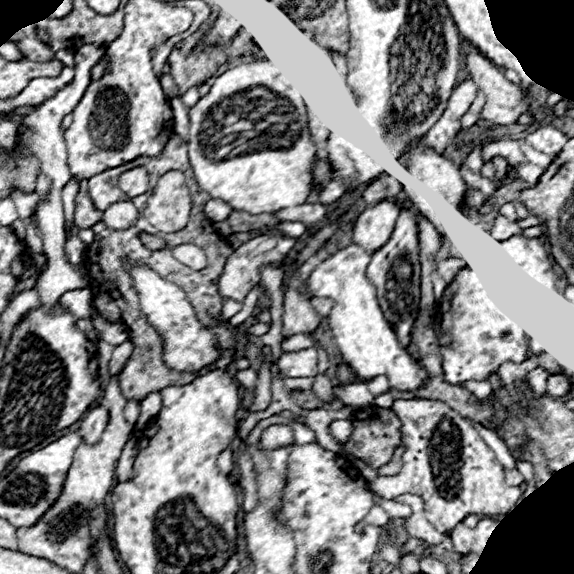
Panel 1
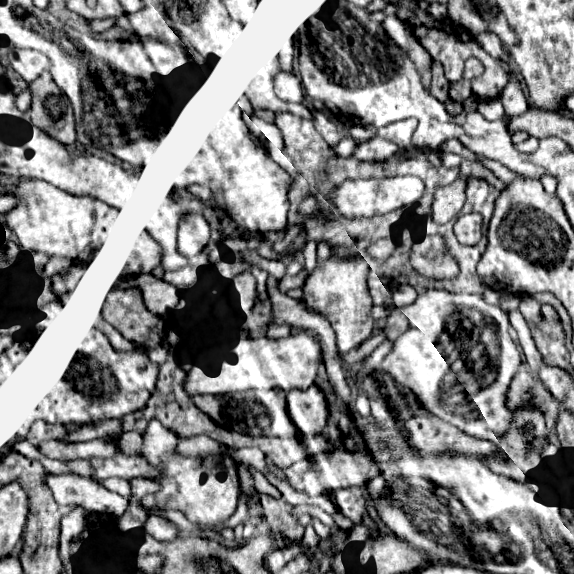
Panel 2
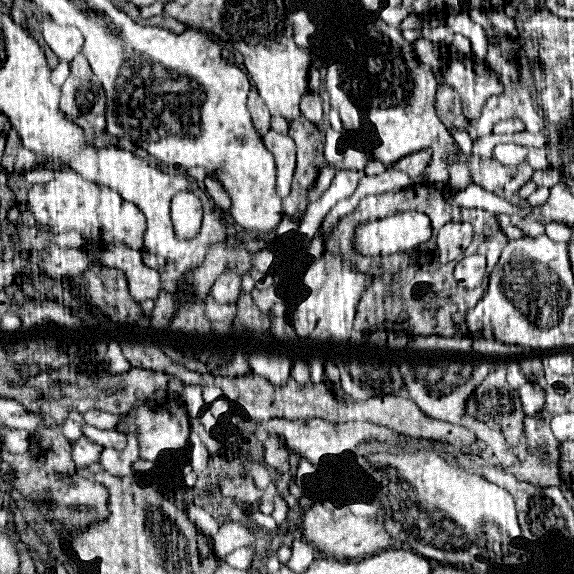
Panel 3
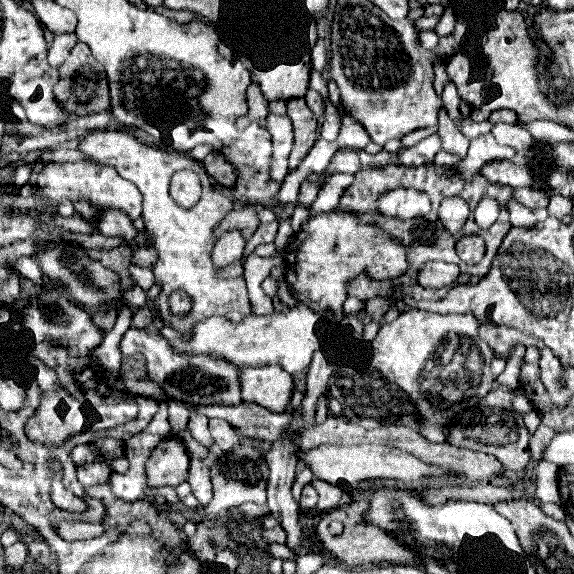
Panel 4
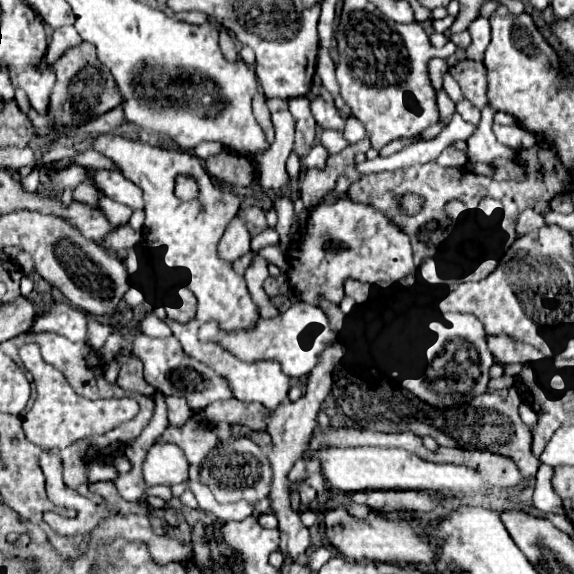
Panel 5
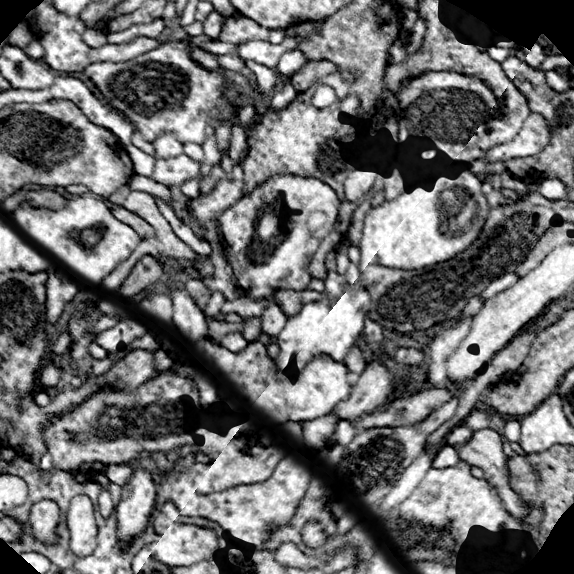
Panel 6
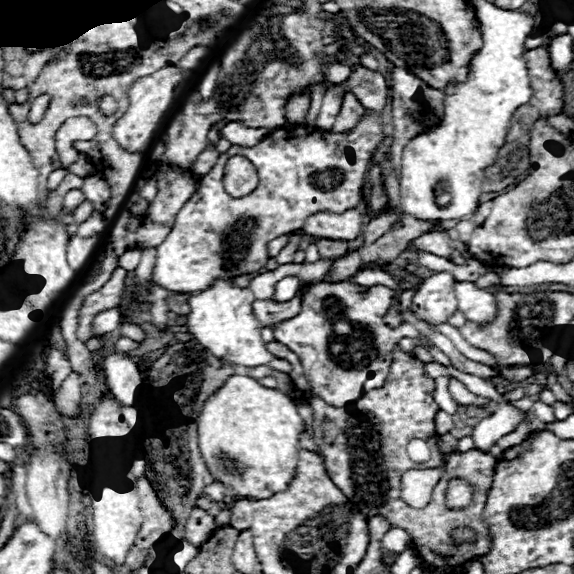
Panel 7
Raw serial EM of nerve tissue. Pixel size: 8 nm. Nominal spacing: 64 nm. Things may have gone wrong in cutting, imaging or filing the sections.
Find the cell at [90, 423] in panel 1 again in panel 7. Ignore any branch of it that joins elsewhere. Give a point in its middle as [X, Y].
[434, 303]

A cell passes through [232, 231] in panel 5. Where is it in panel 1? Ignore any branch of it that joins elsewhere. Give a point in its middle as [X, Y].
[302, 362]

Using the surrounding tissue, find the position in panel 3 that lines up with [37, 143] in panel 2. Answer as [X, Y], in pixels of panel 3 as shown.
[61, 122]

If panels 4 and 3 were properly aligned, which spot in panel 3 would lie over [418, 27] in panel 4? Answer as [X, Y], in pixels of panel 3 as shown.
[419, 38]

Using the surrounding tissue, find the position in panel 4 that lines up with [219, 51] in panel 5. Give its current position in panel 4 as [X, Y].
[217, 52]

